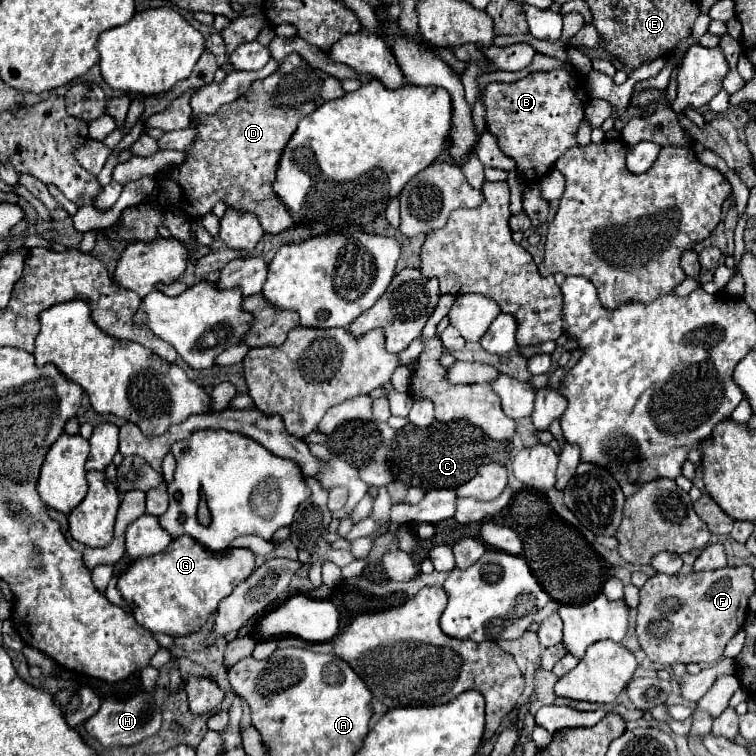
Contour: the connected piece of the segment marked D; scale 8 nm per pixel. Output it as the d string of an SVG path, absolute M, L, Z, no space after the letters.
M287 55L275 73L255 81L251 89L231 105L219 107L215 115L197 115L191 119L195 141L185 149L185 159L161 173L161 191L167 195L167 207L181 211L187 219L199 219L223 201L229 209L253 213L265 233L277 235L293 225L293 217L271 189L279 157L295 133L301 117L319 107L319 101L331 101L345 91L341 83L309 67L299 55Z

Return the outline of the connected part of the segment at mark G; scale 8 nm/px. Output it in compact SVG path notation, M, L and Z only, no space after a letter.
M177 537L157 555L137 559L125 575L119 577L119 591L133 607L135 621L153 631L171 637L199 631L207 617L215 613L217 603L225 599L255 569L255 555L249 549L231 549L231 553L213 553L197 545L191 537Z

